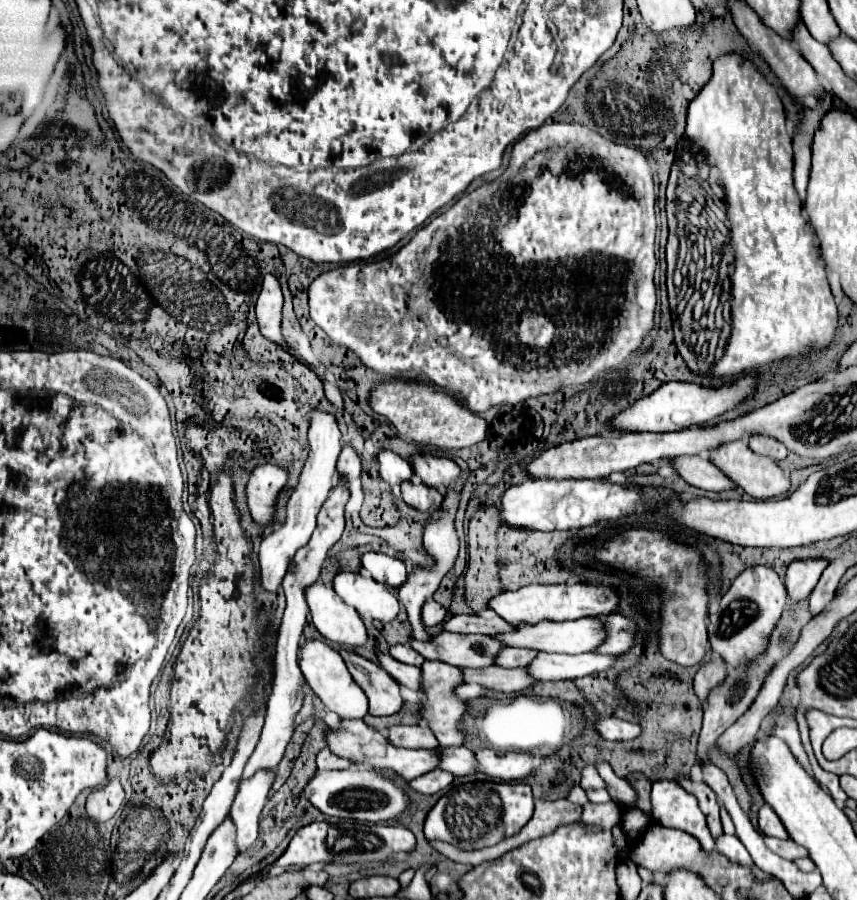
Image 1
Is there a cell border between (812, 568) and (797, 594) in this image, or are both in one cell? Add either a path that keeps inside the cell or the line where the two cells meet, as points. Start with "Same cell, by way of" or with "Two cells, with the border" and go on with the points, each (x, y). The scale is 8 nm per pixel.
Same cell, by way of (807, 581)

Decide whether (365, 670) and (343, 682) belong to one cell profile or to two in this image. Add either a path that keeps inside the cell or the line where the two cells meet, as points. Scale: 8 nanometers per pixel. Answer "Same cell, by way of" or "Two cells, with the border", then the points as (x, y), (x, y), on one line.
Two cells, with the border (339, 649), (341, 657), (343, 657), (343, 661), (347, 664), (353, 679), (355, 679), (357, 685), (367, 695), (369, 704), (368, 714)

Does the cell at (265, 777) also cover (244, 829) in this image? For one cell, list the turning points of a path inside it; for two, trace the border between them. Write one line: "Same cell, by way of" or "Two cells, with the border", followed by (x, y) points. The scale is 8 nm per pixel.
Same cell, by way of (249, 803)

